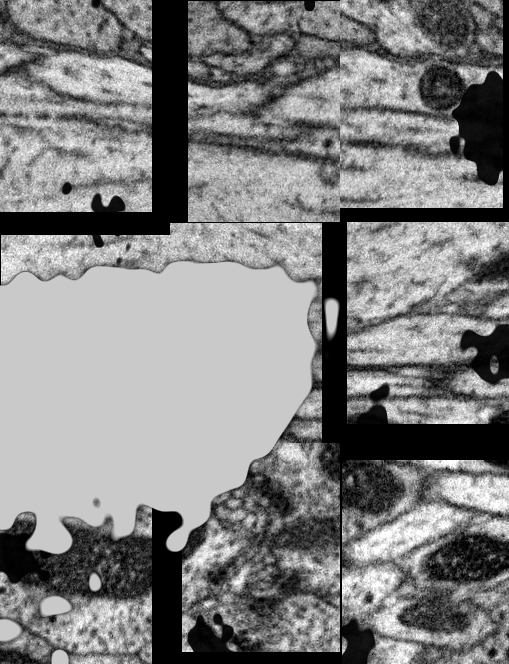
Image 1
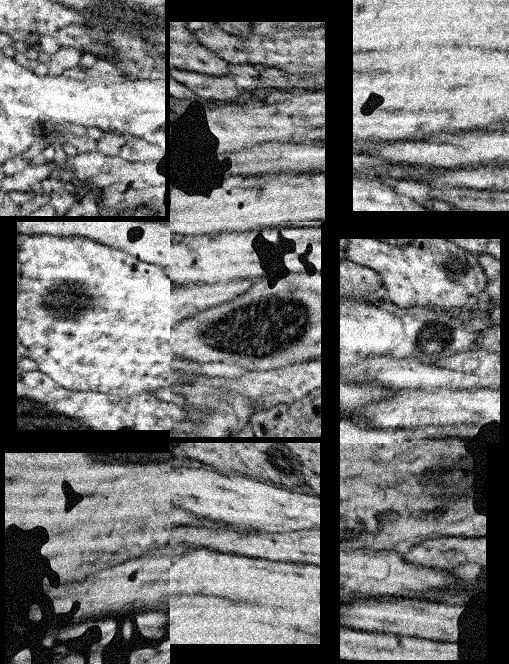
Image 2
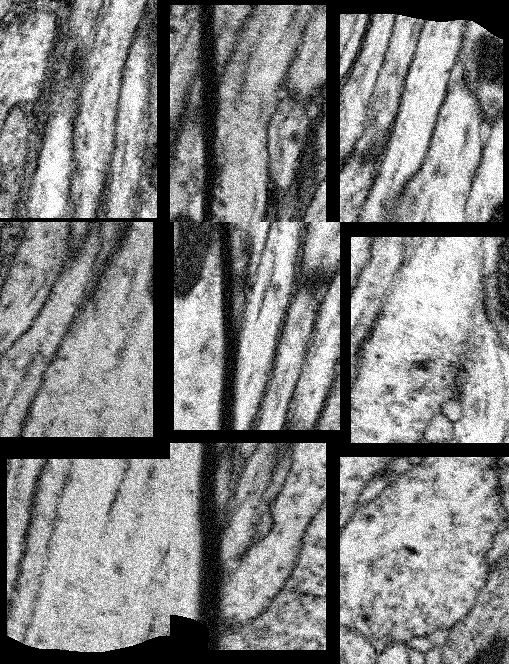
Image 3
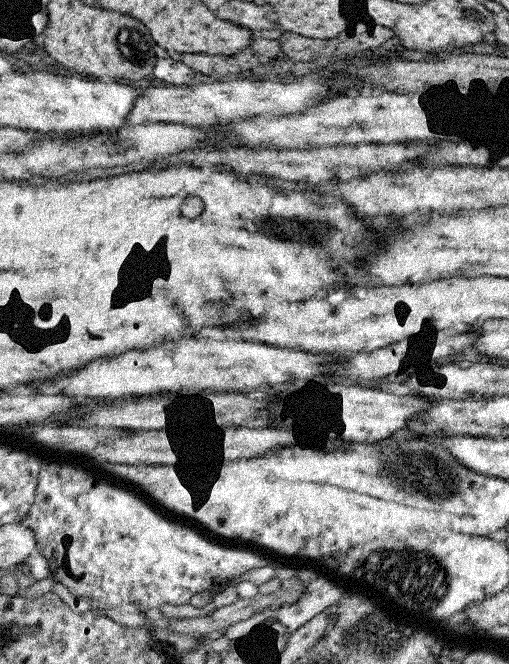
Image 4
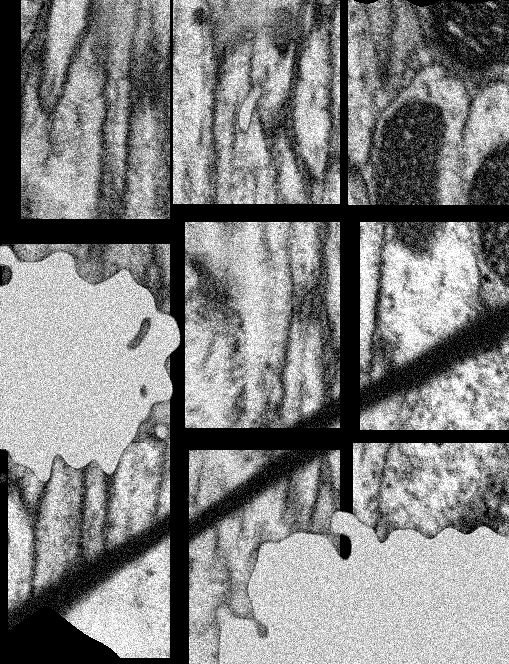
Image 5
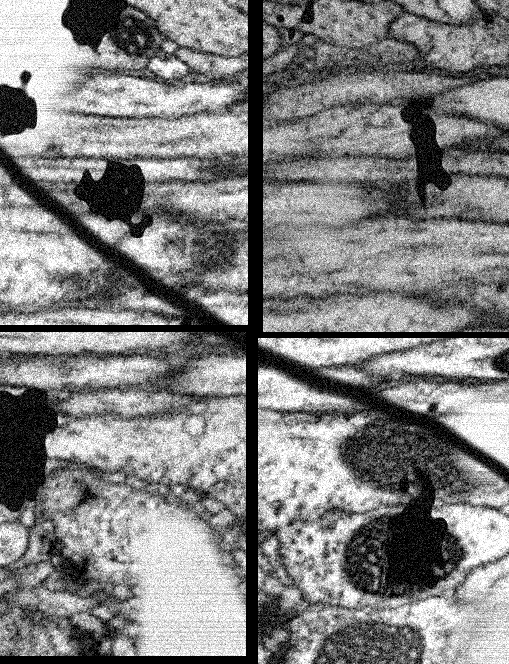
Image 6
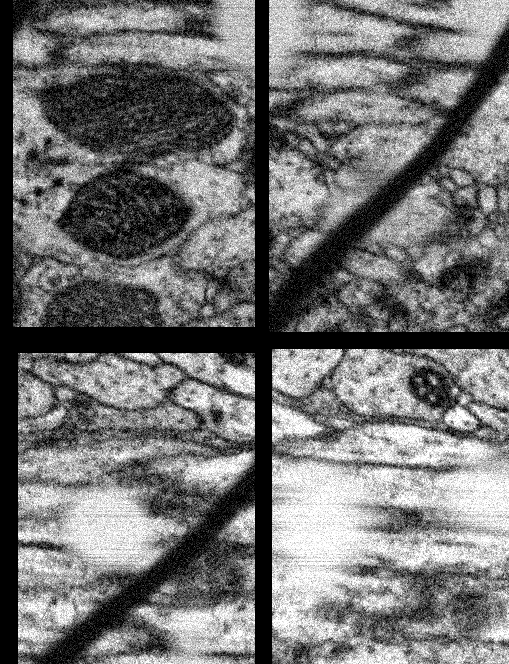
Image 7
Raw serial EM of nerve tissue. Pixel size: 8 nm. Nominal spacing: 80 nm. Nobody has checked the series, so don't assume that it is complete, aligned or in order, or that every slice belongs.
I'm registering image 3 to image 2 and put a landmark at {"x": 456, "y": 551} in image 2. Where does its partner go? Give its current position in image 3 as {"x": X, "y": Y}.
{"x": 288, "y": 120}

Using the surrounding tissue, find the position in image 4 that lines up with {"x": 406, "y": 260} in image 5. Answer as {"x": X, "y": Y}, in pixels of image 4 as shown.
{"x": 339, "y": 466}

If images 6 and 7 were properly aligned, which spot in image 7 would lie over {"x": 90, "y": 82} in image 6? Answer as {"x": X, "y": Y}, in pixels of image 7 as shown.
{"x": 386, "y": 433}

